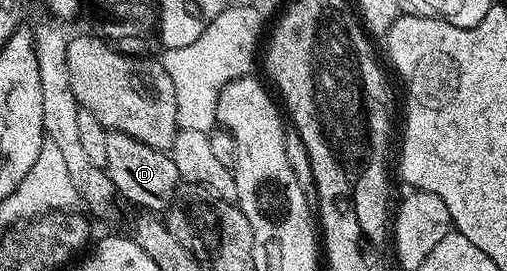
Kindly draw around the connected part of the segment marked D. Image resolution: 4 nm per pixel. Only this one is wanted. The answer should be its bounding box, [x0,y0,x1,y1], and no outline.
[104,131,180,214]

